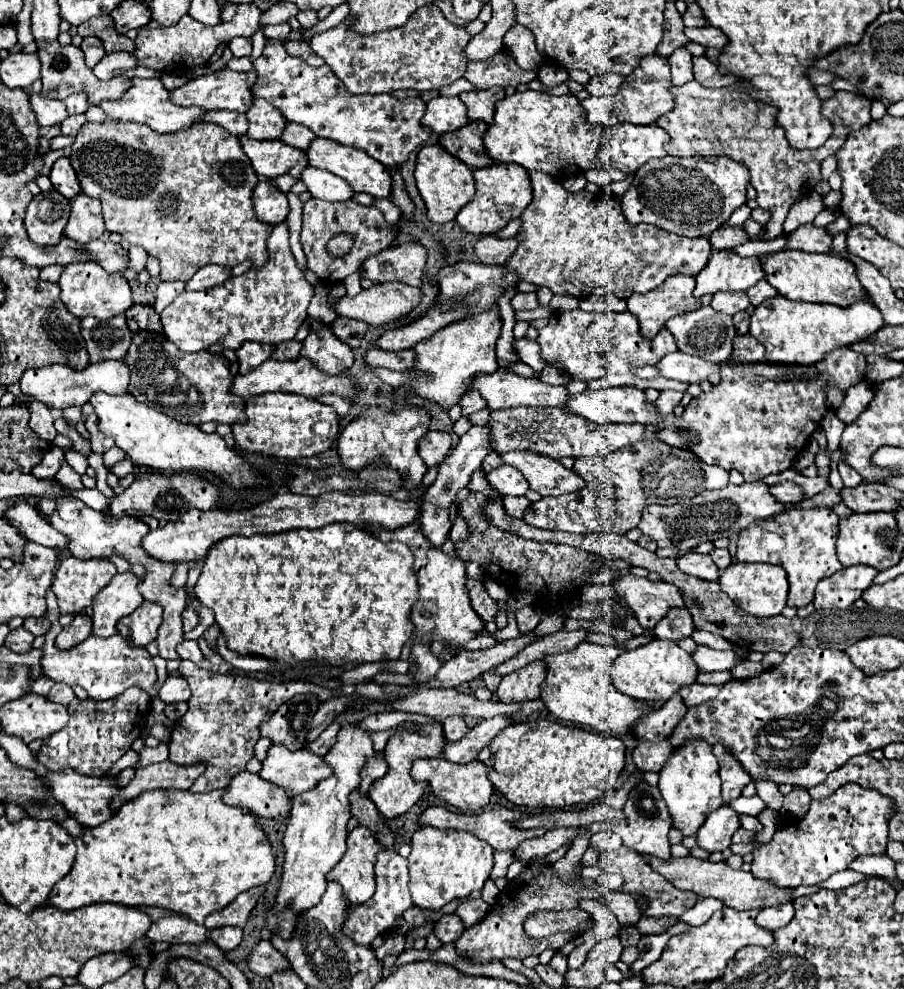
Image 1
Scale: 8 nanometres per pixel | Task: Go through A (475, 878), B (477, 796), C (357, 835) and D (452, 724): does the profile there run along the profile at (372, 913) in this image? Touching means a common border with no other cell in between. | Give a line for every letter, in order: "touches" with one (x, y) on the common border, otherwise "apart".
A: touches (408, 882)
B: apart
C: touches (375, 883)
D: apart

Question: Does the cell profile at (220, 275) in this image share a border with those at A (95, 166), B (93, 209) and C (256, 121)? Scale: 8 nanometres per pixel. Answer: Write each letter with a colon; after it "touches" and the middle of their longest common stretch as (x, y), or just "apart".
A: touches (207, 265)
B: apart
C: apart

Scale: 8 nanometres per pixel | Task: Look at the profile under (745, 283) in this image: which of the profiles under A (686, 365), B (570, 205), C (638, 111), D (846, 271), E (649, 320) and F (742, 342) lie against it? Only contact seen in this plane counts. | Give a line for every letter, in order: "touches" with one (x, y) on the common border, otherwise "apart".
A: apart
B: touches (705, 264)
C: apart
D: touches (762, 267)
E: touches (694, 288)
F: apart

